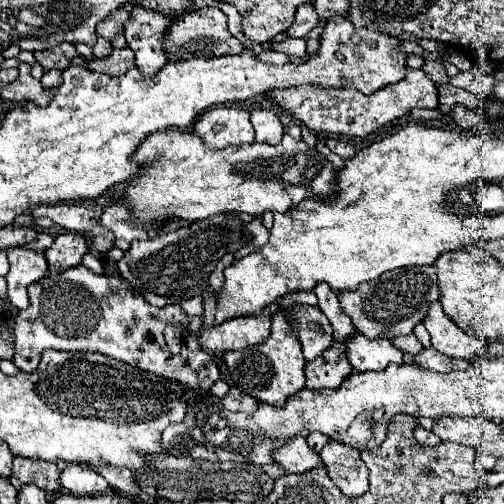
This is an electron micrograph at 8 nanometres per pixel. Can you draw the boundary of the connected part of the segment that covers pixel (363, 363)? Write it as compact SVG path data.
M359 332L345 340L345 354L357 372L385 370L391 362L403 364L403 352L397 350L389 338L369 340Z

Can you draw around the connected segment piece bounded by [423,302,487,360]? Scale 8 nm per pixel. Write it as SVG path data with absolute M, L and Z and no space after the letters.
M433 302L429 306L423 324L431 336L431 346L451 358L471 360L477 352L483 352L487 344L487 340L465 334L453 320L449 320L449 316L445 316L439 302Z

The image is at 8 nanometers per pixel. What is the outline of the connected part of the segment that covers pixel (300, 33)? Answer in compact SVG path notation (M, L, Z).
M313 2L301 4L301 6L297 8L295 22L293 22L293 26L287 30L287 34L293 36L293 38L303 38L303 36L307 36L317 24L319 24L319 16L317 16L317 12L315 12L315 8L313 8Z

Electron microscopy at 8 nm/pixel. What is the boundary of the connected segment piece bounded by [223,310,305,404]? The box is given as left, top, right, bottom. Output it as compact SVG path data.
M277 310L273 314L273 328L269 340L257 346L247 346L243 350L225 352L223 358L225 364L229 366L233 384L261 402L285 404L285 400L293 396L293 392L299 392L305 386L305 372L303 372L305 358L301 356L301 342L283 310Z

